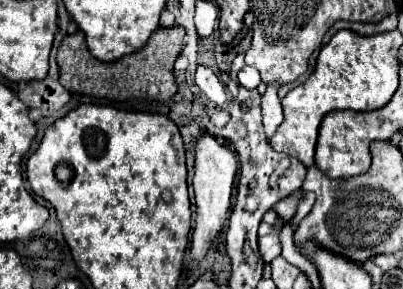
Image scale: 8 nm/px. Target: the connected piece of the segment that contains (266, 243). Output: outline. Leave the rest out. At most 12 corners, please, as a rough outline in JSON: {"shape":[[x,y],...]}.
{"shape":[[277,226],[259,238],[259,254],[267,264],[281,256]]}

